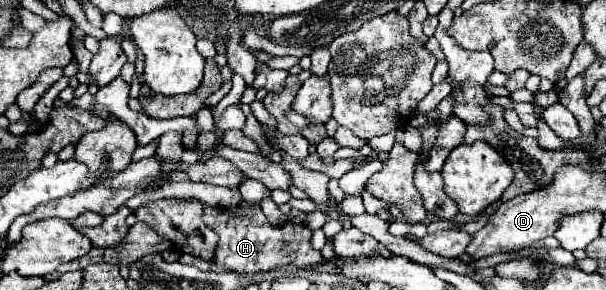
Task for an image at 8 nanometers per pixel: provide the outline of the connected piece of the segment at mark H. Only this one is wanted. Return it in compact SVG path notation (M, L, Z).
M241 203L235 209L215 209L205 205L203 221L219 235L215 263L225 271L241 271L241 273L255 273L255 271L269 271L277 265L297 265L307 267L315 263L323 263L319 251L311 247L311 229L305 223L291 223L287 221L281 227L271 227L261 211L259 205Z

